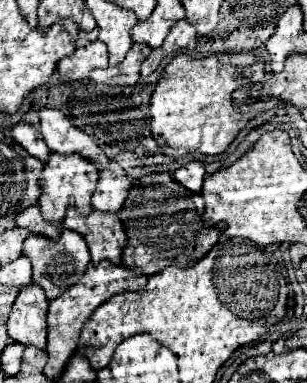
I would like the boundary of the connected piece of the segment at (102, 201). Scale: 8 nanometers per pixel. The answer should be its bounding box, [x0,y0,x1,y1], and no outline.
[92,161,134,213]

